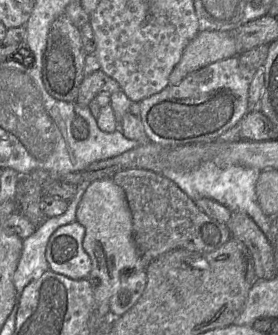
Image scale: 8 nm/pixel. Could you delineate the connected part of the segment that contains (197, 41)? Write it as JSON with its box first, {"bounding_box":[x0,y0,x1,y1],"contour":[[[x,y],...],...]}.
{"bounding_box":[169,31,236,85],"contour":[[[230,31],[199,32],[185,47],[180,61],[169,76],[169,85],[177,85],[188,74],[236,55],[236,41]]]}

